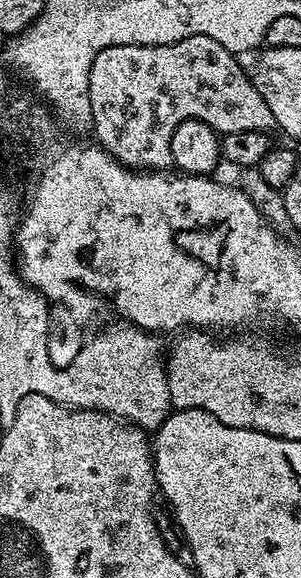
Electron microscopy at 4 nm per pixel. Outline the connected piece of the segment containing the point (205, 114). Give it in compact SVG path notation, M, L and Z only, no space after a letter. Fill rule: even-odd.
M200 34L189 36L185 40L174 42L168 46L110 46L101 52L97 52L97 56L93 60L93 68L89 68L89 104L91 105L91 122L93 127L95 126L94 141L112 154L123 166L130 166L133 170L163 172L172 165L171 137L175 131L175 126L185 120L201 120L212 126L216 134L220 136L229 132L261 132L267 134L271 130L274 131L276 125L273 120L273 112L269 112L269 104L265 104L261 92L257 92L252 75L248 71L246 74L239 62L242 61L225 48L221 48L221 44L217 44L217 40Z

